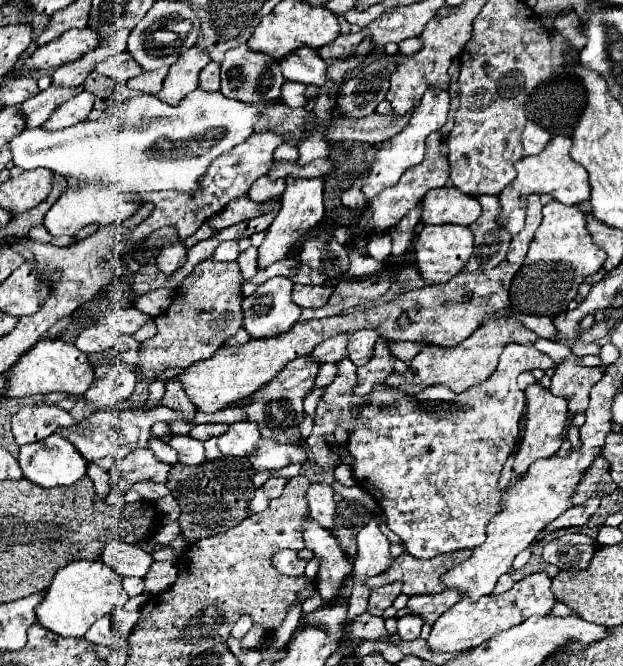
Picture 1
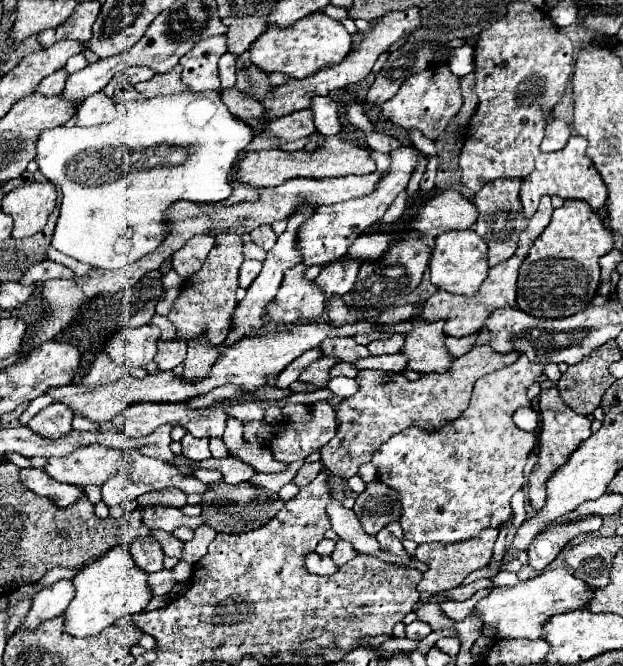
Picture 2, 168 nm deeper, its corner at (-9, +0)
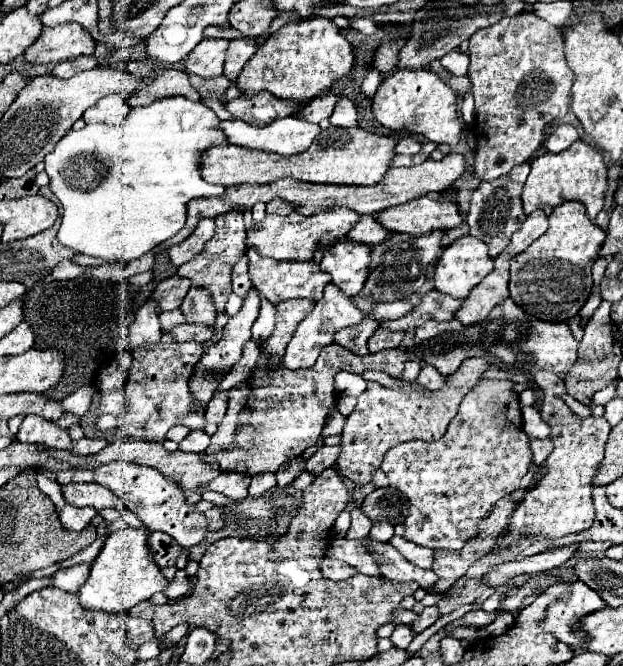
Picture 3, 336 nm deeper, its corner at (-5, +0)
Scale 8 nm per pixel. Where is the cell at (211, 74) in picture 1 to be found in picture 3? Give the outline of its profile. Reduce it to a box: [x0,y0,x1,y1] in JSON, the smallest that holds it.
[224,40,258,82]

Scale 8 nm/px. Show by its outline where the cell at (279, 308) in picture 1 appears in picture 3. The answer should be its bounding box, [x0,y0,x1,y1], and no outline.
[246,250,330,304]

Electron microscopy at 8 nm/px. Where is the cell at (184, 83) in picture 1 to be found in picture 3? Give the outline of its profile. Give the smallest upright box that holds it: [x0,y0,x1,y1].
[186,38,228,78]

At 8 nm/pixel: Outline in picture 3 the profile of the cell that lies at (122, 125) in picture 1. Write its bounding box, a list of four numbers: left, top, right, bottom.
[44,96,226,260]

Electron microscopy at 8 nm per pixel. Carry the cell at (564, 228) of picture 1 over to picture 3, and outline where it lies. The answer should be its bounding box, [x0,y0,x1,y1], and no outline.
[510,202,606,322]

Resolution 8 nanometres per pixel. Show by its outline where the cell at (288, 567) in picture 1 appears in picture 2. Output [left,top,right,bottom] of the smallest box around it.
[304,552,338,574]

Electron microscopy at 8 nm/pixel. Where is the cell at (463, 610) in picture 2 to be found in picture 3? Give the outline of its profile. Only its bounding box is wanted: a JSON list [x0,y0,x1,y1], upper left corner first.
[410,606,438,636]

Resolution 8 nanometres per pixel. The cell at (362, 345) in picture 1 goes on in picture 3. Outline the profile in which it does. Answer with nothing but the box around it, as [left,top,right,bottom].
[368,328,404,352]

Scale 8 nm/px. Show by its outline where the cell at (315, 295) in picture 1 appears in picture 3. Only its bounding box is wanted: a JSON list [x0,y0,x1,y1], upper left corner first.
[320,238,374,296]

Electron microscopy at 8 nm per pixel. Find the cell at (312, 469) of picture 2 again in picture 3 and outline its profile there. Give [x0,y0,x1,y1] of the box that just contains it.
[306,446,342,476]

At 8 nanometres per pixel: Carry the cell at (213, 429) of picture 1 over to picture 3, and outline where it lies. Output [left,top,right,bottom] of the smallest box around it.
[120,332,206,442]

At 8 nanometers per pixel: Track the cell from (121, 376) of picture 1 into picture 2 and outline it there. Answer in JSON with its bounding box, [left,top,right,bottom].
[106,326,160,368]

